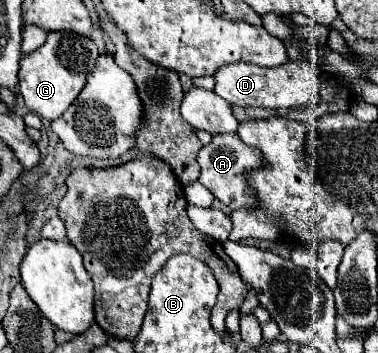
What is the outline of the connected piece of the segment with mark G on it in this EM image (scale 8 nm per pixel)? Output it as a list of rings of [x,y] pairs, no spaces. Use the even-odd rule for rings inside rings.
[[[49,33],[47,41],[29,55],[21,57],[19,69],[19,93],[25,99],[25,105],[37,113],[41,119],[55,121],[61,113],[77,99],[81,89],[87,83],[87,75],[95,69],[99,59],[99,49],[89,37],[75,33]],[[63,43],[63,45],[61,45]]]

